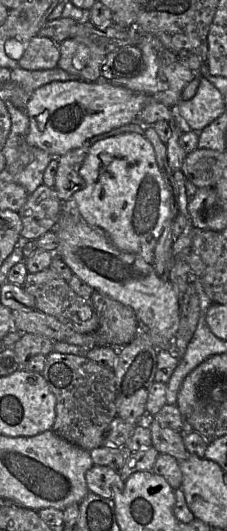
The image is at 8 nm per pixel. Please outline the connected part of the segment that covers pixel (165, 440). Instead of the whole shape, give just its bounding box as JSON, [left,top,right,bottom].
[146,415,190,461]

